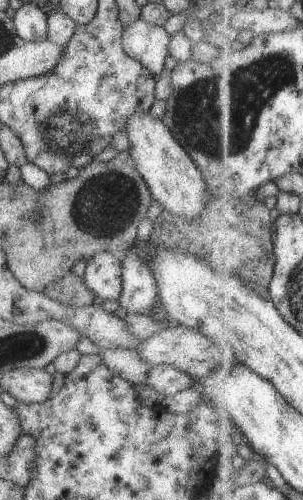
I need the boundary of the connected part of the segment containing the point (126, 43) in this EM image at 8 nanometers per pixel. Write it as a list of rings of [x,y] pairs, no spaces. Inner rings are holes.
[[[141,18],[122,29],[121,44],[124,52],[148,68],[155,78],[169,65],[169,42],[170,35],[164,27],[152,26]]]

